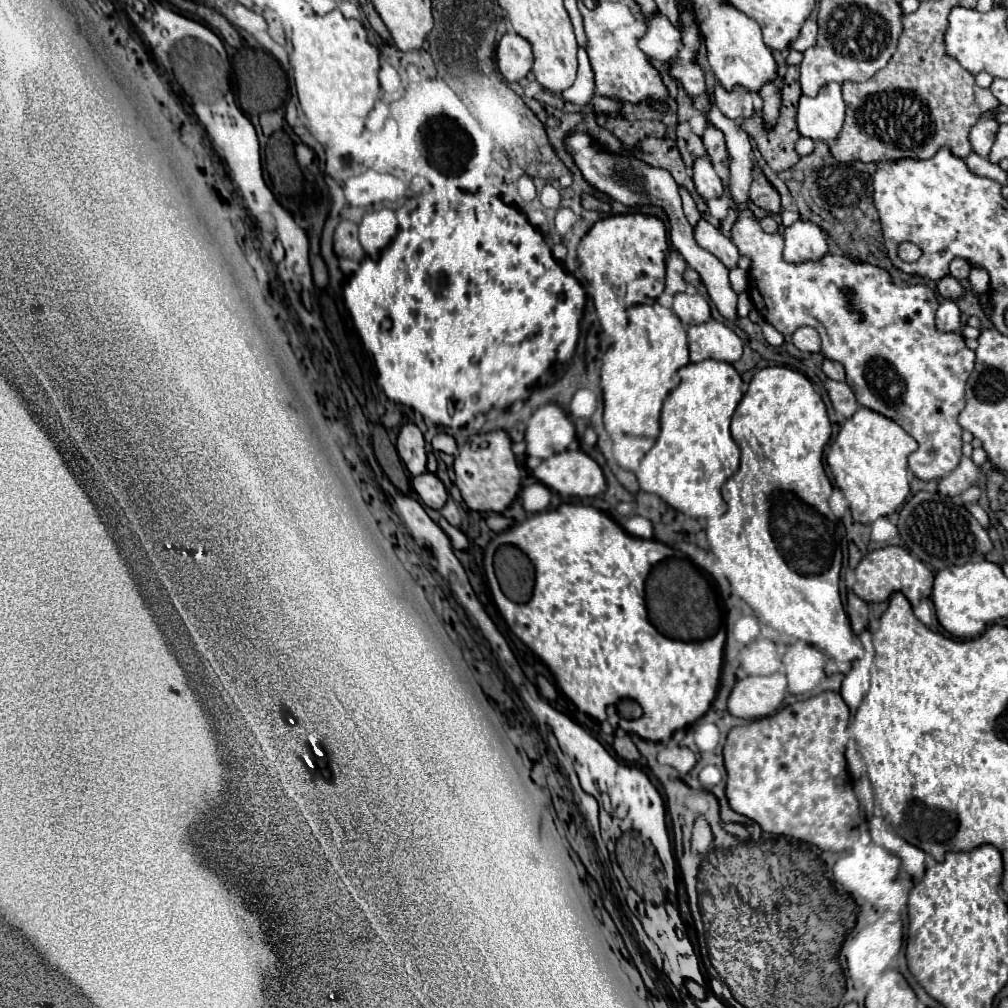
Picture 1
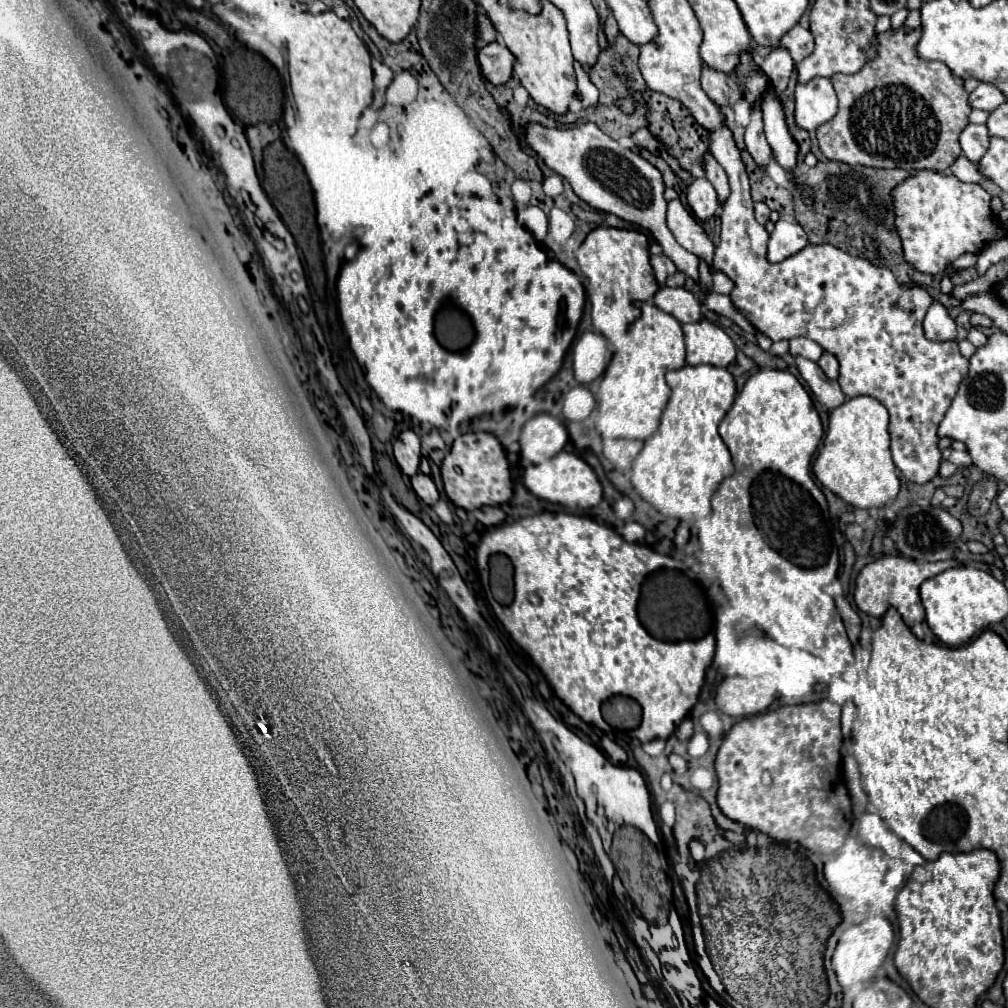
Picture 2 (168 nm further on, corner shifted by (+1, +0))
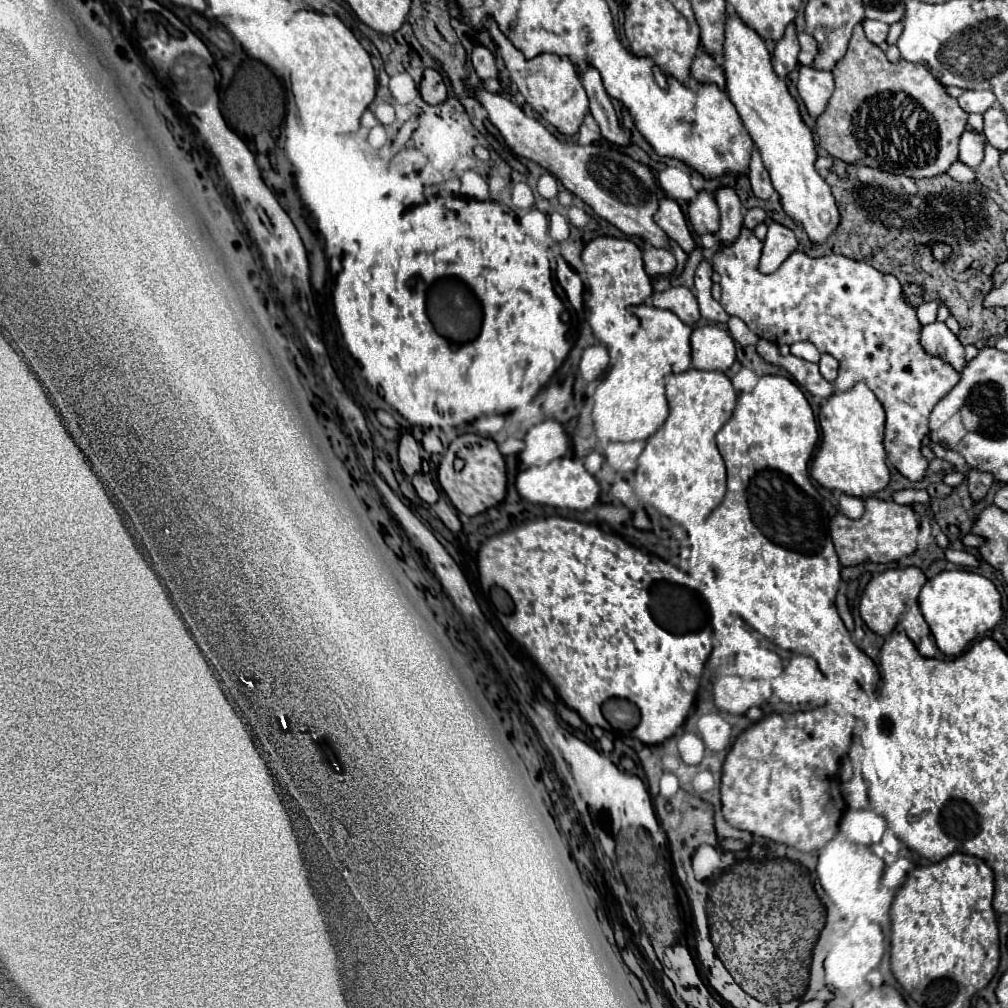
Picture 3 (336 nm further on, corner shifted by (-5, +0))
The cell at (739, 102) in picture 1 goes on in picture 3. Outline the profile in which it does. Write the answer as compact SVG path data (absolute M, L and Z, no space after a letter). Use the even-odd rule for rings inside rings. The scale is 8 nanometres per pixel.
M700 51L694 57L692 67L690 67L690 75L698 83L716 83L720 89L724 89L724 85L726 85L726 77L724 77L720 63L706 51Z

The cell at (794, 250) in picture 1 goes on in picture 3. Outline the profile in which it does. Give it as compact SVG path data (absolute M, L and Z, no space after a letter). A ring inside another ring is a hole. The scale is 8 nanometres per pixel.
M770 223L766 239L764 239L764 249L762 249L758 271L774 273L796 247L798 247L798 241L794 237L794 231L790 231L788 227L780 223Z

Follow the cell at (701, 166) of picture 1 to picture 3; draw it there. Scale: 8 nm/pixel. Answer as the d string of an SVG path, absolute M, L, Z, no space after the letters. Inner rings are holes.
M700 191L698 199L694 203L690 203L690 207L688 207L688 219L690 219L692 229L698 235L718 233L720 213L718 213L718 205L716 205L714 197L706 191Z

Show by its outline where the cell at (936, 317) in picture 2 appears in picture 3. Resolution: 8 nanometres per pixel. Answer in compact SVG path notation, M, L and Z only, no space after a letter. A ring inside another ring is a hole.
M934 321L926 327L922 327L920 343L928 355L938 355L946 363L950 363L956 371L962 371L966 365L964 359L964 347L958 341L956 335L946 327L946 323Z

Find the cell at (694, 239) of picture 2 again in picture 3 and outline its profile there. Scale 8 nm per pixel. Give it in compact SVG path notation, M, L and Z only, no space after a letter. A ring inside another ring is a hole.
M662 199L660 207L654 215L654 221L658 223L658 227L670 237L674 239L686 253L690 253L694 249L694 239L692 233L688 229L688 223L678 207L678 203L674 199Z

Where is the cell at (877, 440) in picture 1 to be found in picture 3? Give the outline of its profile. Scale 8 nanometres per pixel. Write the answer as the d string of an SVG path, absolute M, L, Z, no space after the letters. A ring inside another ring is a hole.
M856 383L850 391L834 391L818 411L822 443L812 459L810 475L826 489L836 489L860 499L884 489L890 481L882 445L884 419L884 409L866 383Z

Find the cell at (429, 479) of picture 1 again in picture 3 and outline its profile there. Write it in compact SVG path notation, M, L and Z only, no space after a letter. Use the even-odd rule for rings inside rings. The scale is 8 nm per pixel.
M424 473L414 475L414 477L412 477L412 485L414 485L418 497L420 497L424 503L432 505L432 503L438 501L438 491L436 491L436 487L434 487L434 483L430 481L428 475L424 475Z

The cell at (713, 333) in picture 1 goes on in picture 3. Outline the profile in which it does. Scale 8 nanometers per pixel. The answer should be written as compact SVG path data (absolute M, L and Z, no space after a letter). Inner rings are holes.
M716 325L696 327L692 331L692 367L702 371L726 371L736 361L734 339Z

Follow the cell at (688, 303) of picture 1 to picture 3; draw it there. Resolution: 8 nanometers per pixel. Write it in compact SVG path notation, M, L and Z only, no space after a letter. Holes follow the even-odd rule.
M670 287L662 293L654 293L652 305L676 313L678 319L690 327L694 327L700 321L698 301L688 287Z

